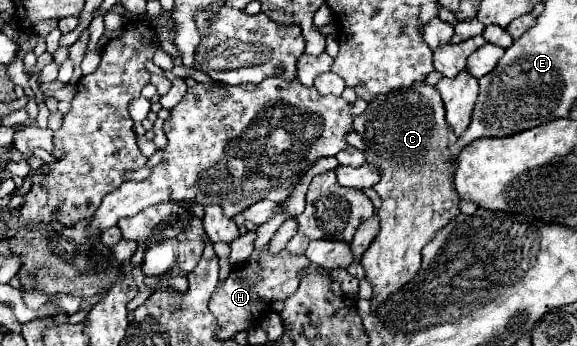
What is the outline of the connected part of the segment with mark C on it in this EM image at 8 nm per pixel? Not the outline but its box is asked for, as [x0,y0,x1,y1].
[354,84,460,302]

